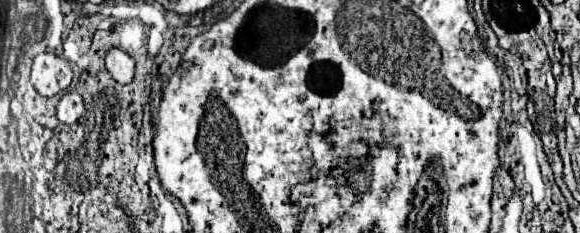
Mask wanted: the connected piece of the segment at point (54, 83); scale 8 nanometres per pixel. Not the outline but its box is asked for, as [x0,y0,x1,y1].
[30,52,72,98]

